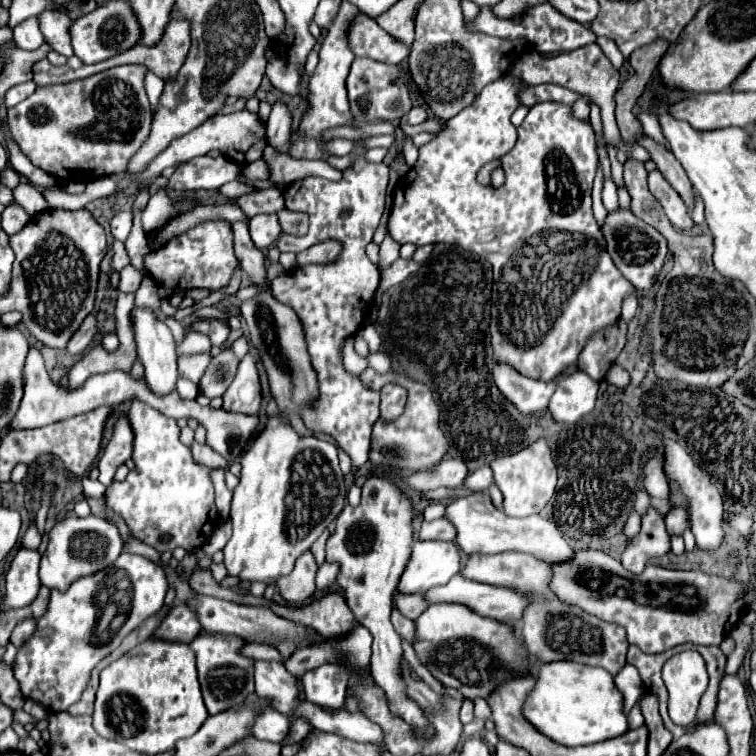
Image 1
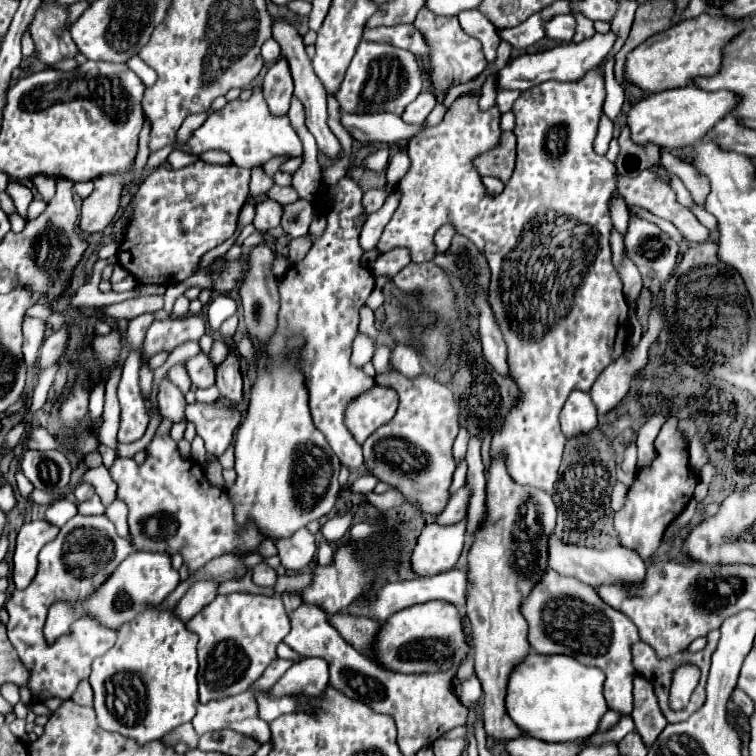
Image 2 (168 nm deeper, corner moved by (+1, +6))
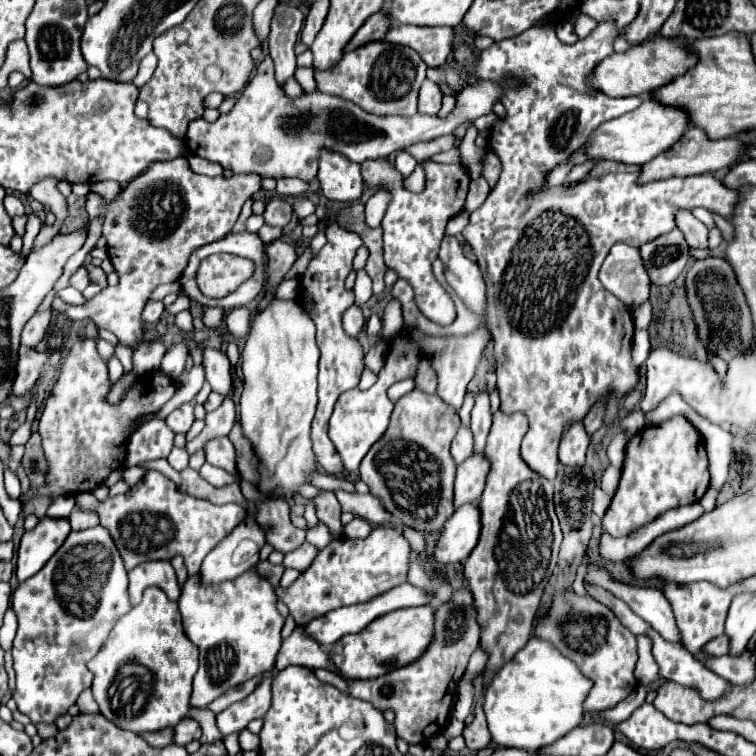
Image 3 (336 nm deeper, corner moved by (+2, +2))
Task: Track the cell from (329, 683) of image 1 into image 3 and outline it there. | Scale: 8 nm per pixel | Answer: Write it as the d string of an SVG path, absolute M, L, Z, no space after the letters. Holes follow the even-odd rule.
M265 678L255 688L255 692L251 692L245 700L231 704L223 712L219 712L215 716L215 724L223 736L245 730L251 720L265 716L265 712L269 710L269 704L271 704L271 678Z

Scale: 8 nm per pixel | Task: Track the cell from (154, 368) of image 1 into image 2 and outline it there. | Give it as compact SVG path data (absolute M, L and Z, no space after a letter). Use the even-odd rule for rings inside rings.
M164 376L158 384L158 406L162 416L170 418L172 422L180 422L184 420L184 394L178 392L178 388L174 388L174 384L170 384L170 378Z

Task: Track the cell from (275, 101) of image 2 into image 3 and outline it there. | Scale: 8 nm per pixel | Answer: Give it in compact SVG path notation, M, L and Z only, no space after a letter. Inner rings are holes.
M279 2L271 20L269 32L269 54L275 62L275 78L283 86L287 78L295 74L295 52L293 46L299 40L303 26L303 12L293 2Z

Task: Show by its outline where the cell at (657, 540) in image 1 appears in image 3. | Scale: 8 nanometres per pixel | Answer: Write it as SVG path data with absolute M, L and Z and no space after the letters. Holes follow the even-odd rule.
M675 416L659 426L641 428L625 446L625 462L617 494L603 516L605 530L613 536L627 536L635 528L649 524L669 508L697 502L709 488L709 468L703 436L693 424Z

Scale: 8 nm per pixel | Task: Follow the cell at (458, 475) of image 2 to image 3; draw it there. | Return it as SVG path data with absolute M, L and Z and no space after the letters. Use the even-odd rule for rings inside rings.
M459 424L457 436L451 442L451 454L453 454L457 464L461 464L467 456L473 454L473 432L471 432L469 426Z

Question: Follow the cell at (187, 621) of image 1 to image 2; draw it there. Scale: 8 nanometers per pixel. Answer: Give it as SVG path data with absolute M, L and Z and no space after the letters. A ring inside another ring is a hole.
M196 582L192 588L182 596L182 600L176 604L174 614L184 622L194 618L206 604L210 604L216 598L216 584L214 582Z

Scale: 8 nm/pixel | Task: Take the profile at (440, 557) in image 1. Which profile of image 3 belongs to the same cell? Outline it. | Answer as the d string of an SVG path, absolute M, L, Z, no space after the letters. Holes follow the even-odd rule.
M463 504L445 522L445 530L433 552L433 560L439 564L453 564L465 560L477 546L481 534L481 510L479 504Z

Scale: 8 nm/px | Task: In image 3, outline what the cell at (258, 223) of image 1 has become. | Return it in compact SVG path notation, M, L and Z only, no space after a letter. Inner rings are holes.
M271 198L265 206L263 218L265 218L265 224L269 224L269 226L285 228L293 220L293 206L289 204L289 200Z

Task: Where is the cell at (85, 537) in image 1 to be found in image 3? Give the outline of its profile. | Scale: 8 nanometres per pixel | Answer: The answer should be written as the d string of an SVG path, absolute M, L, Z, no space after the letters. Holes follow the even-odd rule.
M101 526L71 532L65 544L49 560L49 564L45 564L37 576L19 584L13 594L13 610L19 622L13 640L13 668L17 674L17 688L13 698L17 702L17 710L29 716L33 724L53 724L77 702L85 688L91 688L93 672L87 668L87 662L99 652L115 622L131 610L127 594L127 572L109 532Z

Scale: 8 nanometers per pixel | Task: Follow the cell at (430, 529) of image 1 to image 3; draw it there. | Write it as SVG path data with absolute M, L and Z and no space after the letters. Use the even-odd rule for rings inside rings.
M483 452L471 454L463 464L457 466L455 508L481 498L487 474L489 474L489 460L485 460Z

